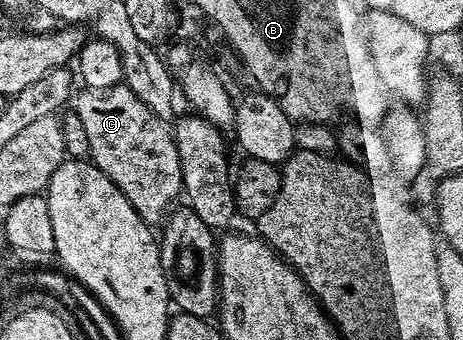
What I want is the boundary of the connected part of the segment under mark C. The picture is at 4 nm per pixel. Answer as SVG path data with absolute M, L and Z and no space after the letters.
M118 85L107 89L85 87L81 89L81 92L79 91L75 95L75 103L77 101L75 110L79 115L79 120L83 121L84 132L87 133L90 146L88 158L120 189L123 197L127 197L135 213L139 213L139 217L143 217L145 223L160 224L166 218L170 208L178 202L177 195L179 199L183 191L179 150L173 140L170 124L159 118L154 111L147 109L127 86Z

